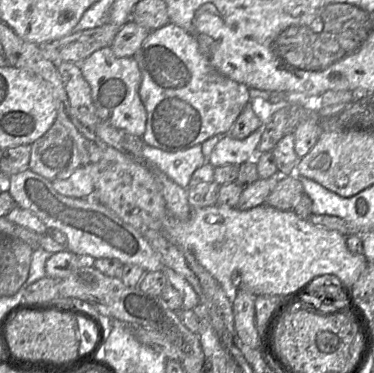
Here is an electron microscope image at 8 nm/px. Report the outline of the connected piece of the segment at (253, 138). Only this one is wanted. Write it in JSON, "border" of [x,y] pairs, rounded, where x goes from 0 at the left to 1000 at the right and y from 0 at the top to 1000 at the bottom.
{"border":[[[695,335],[671,362],[644,375],[612,359],[599,362],[556,421],[556,434],[578,450],[604,440],[642,445],[666,429],[679,429],[706,349],[709,335]]]}

